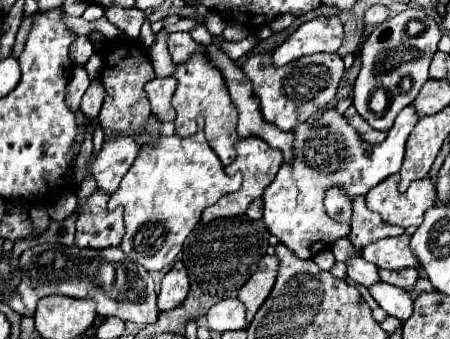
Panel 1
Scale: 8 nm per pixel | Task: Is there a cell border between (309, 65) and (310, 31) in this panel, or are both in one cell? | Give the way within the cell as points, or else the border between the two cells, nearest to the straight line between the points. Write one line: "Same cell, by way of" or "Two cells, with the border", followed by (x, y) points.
Two cells, with the border (282, 66), (285, 66), (285, 64), (289, 64), (289, 62), (292, 62), (293, 60), (298, 60), (303, 56), (310, 56), (311, 54), (337, 53)

